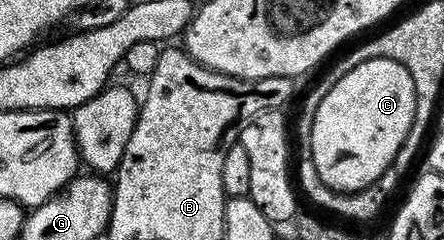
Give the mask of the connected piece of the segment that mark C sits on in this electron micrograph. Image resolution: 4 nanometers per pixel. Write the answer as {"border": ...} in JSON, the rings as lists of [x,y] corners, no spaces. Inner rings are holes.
{"border":[[[377,58],[369,59],[365,63],[359,64],[351,69],[346,75],[336,79],[333,87],[326,92],[323,100],[312,111],[313,127],[309,130],[309,150],[308,157],[313,159],[315,164],[315,172],[319,176],[319,180],[323,180],[323,184],[327,184],[327,188],[338,190],[340,194],[358,194],[363,188],[367,188],[371,184],[375,184],[375,180],[379,180],[379,176],[383,176],[383,172],[387,167],[393,164],[396,154],[400,150],[400,146],[407,140],[410,128],[412,128],[413,120],[416,116],[416,92],[415,84],[412,82],[411,73],[407,72],[407,68],[396,63],[393,59]]]}

